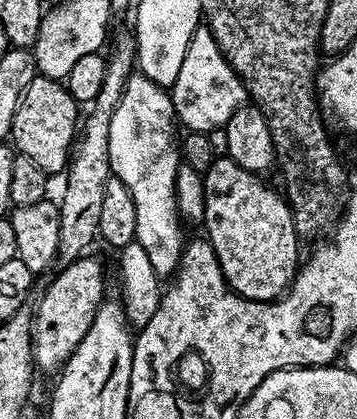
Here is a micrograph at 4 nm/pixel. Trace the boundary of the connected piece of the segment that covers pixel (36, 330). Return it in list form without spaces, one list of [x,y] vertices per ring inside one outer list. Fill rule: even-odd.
[[[92,254],[69,260],[63,267],[41,294],[32,317],[32,359],[37,369],[45,368],[52,373],[64,367],[78,342],[86,338],[86,330],[90,330],[97,310],[106,299],[104,268]]]

